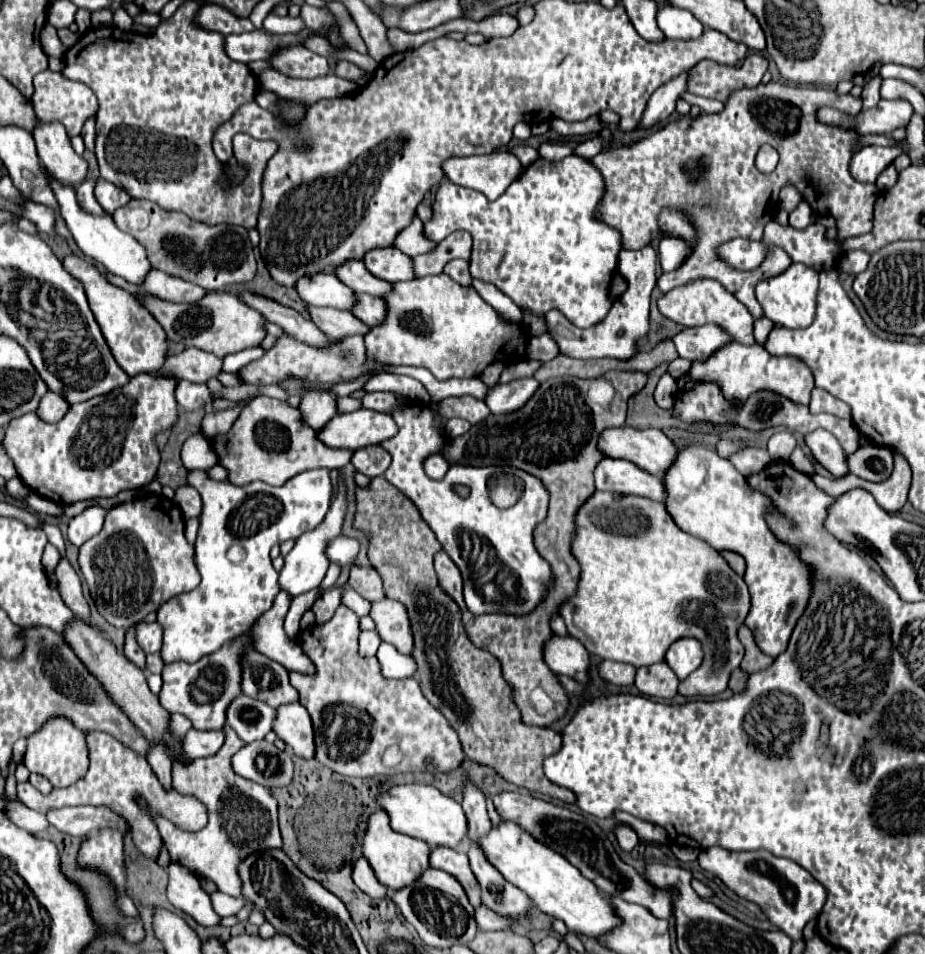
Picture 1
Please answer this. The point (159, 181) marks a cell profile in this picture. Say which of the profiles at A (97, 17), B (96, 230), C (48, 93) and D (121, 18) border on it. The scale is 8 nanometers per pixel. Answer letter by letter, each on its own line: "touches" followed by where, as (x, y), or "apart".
A: touches (102, 26)
B: apart
C: touches (88, 87)
D: touches (121, 29)

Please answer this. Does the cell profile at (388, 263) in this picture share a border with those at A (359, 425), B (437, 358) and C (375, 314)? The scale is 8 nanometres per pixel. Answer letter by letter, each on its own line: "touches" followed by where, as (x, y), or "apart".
A: apart
B: touches (403, 280)
C: apart

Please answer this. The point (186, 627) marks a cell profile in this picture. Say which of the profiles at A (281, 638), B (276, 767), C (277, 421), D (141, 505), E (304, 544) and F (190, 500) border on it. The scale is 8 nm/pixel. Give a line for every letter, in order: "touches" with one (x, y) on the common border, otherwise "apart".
A: touches (263, 613)
B: apart
C: touches (273, 485)
D: touches (191, 589)
E: touches (317, 525)
F: touches (200, 497)

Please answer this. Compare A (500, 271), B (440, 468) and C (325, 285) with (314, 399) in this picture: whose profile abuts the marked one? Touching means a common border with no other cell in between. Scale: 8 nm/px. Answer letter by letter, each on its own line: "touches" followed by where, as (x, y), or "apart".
A: apart
B: apart
C: apart

